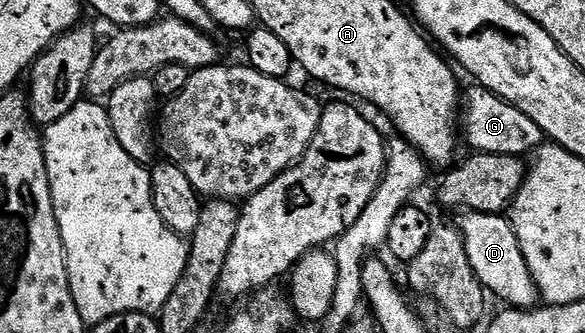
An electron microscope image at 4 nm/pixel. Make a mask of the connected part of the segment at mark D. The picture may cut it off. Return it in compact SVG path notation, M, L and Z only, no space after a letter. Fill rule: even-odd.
M468 213L458 221L460 234L466 243L466 255L470 259L470 267L474 267L474 275L483 283L485 290L492 293L505 306L514 309L531 309L541 300L540 288L532 278L530 267L522 255L522 247L518 243L516 233L512 230L511 220L499 213Z

